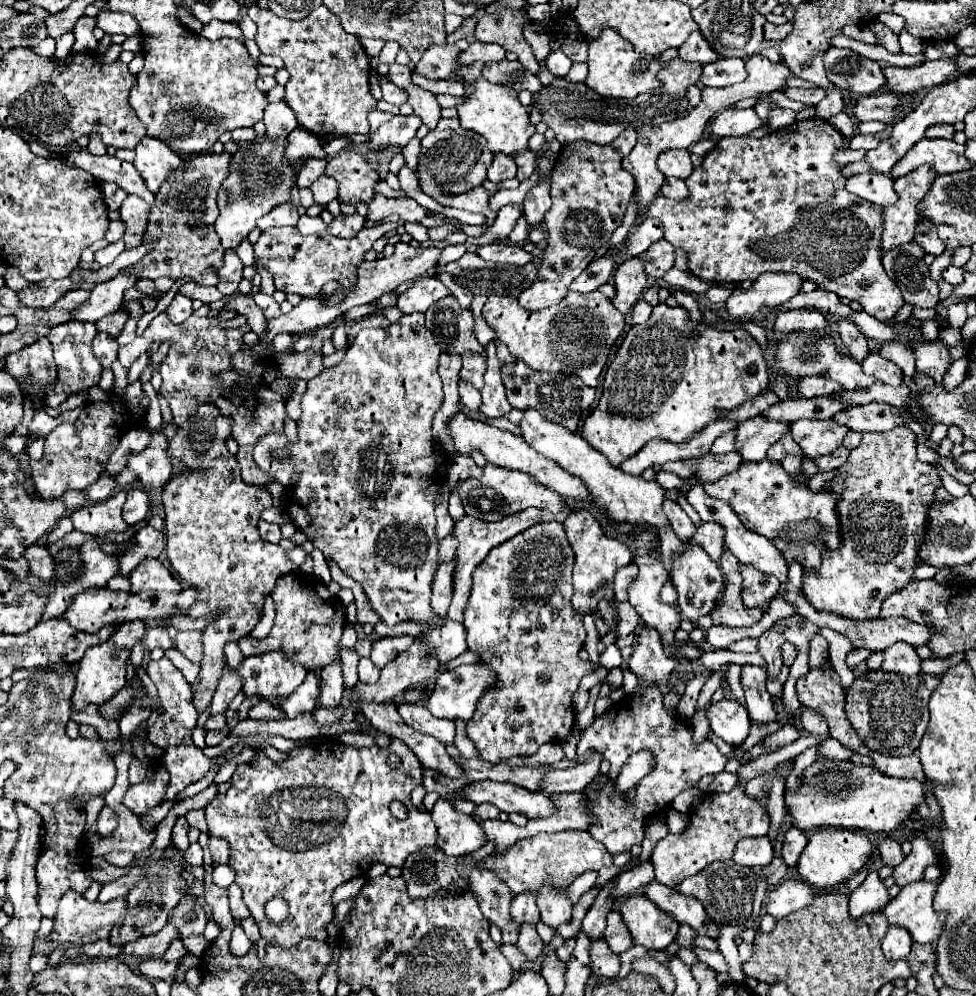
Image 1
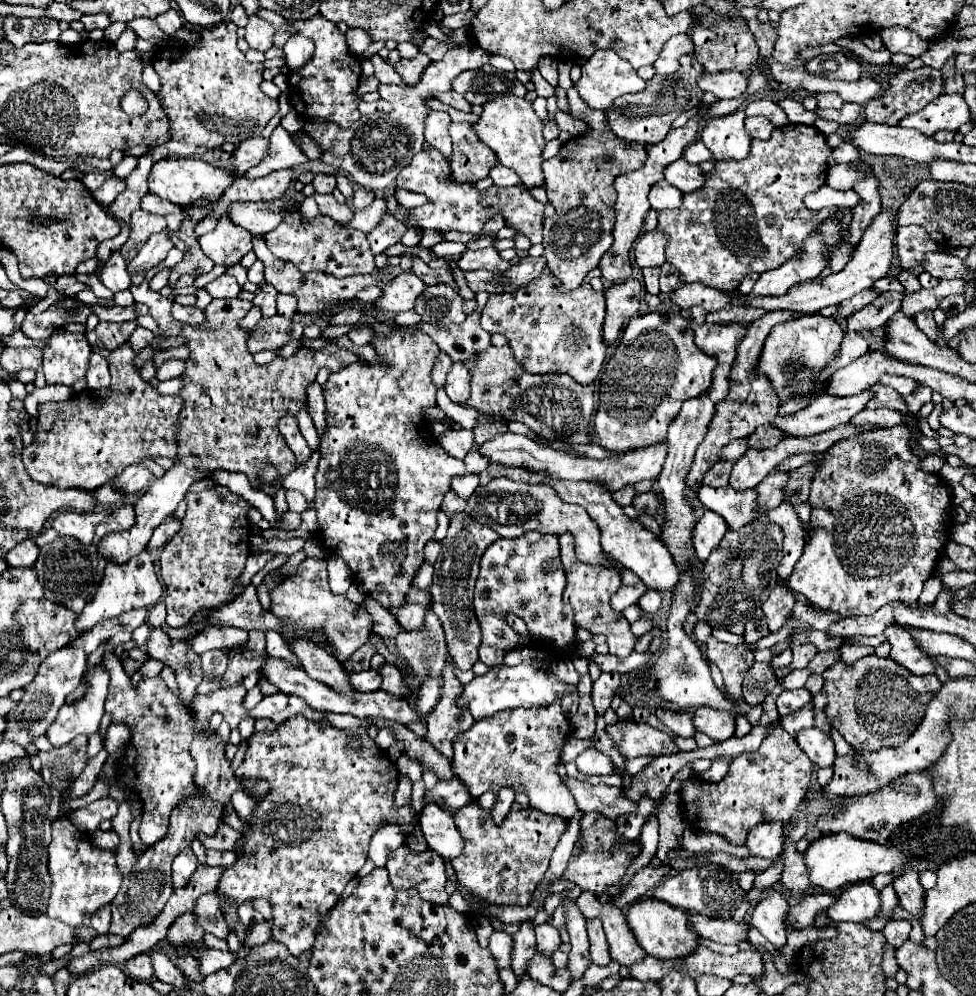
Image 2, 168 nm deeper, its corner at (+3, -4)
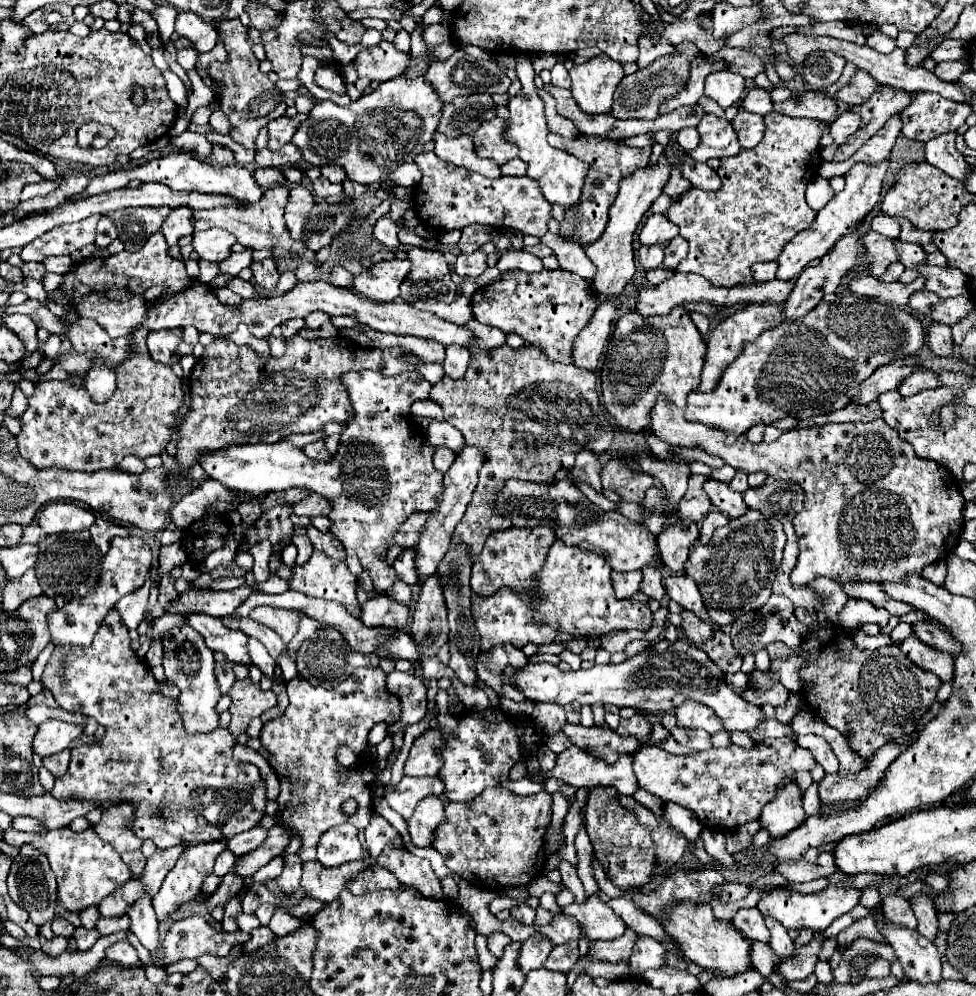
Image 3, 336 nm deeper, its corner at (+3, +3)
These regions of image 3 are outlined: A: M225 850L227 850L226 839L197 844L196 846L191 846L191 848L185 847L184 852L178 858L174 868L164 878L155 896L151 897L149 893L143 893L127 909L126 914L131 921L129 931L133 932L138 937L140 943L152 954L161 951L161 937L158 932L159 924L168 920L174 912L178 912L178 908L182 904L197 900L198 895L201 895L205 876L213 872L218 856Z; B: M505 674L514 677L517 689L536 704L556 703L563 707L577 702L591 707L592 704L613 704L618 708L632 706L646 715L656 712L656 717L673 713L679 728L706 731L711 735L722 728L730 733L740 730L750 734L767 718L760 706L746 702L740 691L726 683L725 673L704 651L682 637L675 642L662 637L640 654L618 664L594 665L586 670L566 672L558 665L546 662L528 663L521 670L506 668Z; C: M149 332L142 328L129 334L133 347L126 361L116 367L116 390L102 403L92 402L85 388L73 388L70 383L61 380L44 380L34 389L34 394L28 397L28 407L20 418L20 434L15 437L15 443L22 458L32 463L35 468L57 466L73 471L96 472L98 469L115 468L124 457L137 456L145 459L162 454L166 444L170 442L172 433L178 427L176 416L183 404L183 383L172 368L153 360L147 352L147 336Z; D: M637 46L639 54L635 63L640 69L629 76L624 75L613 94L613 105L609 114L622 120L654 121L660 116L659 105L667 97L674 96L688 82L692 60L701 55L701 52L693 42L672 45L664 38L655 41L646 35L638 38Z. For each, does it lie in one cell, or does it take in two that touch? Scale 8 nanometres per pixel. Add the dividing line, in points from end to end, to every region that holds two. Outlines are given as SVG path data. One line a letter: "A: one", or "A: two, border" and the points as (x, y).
A: two, border (152, 897), (150, 903), (158, 924)
B: two, border (673, 712), (687, 699), (695, 699), (705, 704), (723, 727)
C: one
D: two, border (674, 45), (671, 53), (661, 55), (640, 69)

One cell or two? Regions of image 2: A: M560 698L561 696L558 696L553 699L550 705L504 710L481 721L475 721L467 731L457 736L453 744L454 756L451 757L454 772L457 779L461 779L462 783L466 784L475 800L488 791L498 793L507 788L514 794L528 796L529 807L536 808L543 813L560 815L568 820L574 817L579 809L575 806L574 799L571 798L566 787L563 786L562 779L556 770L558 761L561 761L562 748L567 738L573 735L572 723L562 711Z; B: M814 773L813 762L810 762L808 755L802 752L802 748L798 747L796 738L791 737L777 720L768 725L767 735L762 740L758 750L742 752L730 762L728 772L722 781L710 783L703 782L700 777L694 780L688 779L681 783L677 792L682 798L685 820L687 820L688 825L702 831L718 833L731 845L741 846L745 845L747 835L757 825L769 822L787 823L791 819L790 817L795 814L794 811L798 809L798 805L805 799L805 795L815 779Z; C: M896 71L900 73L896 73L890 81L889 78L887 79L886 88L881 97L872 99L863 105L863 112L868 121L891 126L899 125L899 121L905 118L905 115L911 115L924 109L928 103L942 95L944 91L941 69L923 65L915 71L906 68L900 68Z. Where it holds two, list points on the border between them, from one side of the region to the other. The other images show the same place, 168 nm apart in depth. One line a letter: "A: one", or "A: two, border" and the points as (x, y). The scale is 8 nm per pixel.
A: one
B: one
C: one

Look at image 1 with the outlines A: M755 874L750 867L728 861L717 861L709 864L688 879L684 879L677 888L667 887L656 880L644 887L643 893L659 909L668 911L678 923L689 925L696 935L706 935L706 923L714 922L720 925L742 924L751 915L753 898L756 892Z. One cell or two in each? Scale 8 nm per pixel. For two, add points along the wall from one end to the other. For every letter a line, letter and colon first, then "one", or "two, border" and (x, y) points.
A: two, border (676, 888), (677, 891), (692, 894), (702, 904), (706, 914), (712, 921)

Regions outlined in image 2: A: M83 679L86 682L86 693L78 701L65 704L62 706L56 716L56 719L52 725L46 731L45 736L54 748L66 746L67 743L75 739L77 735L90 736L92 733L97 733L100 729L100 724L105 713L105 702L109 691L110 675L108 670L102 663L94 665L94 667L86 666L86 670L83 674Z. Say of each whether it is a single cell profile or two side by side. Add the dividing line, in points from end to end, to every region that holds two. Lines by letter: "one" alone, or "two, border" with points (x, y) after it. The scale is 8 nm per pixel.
A: one

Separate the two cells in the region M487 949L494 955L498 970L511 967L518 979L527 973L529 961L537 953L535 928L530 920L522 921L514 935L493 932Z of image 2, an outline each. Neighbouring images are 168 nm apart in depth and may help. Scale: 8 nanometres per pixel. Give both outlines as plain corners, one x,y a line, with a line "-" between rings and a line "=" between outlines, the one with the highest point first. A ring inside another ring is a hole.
530,920
522,921
518,931
511,937
514,940
514,950
511,954
511,969
514,970
517,978
520,979
522,974
527,973
528,963
537,953
535,928
532,927
=
500,931
493,932
487,949
494,955
498,970
511,967
511,954
514,950
514,940
511,935

